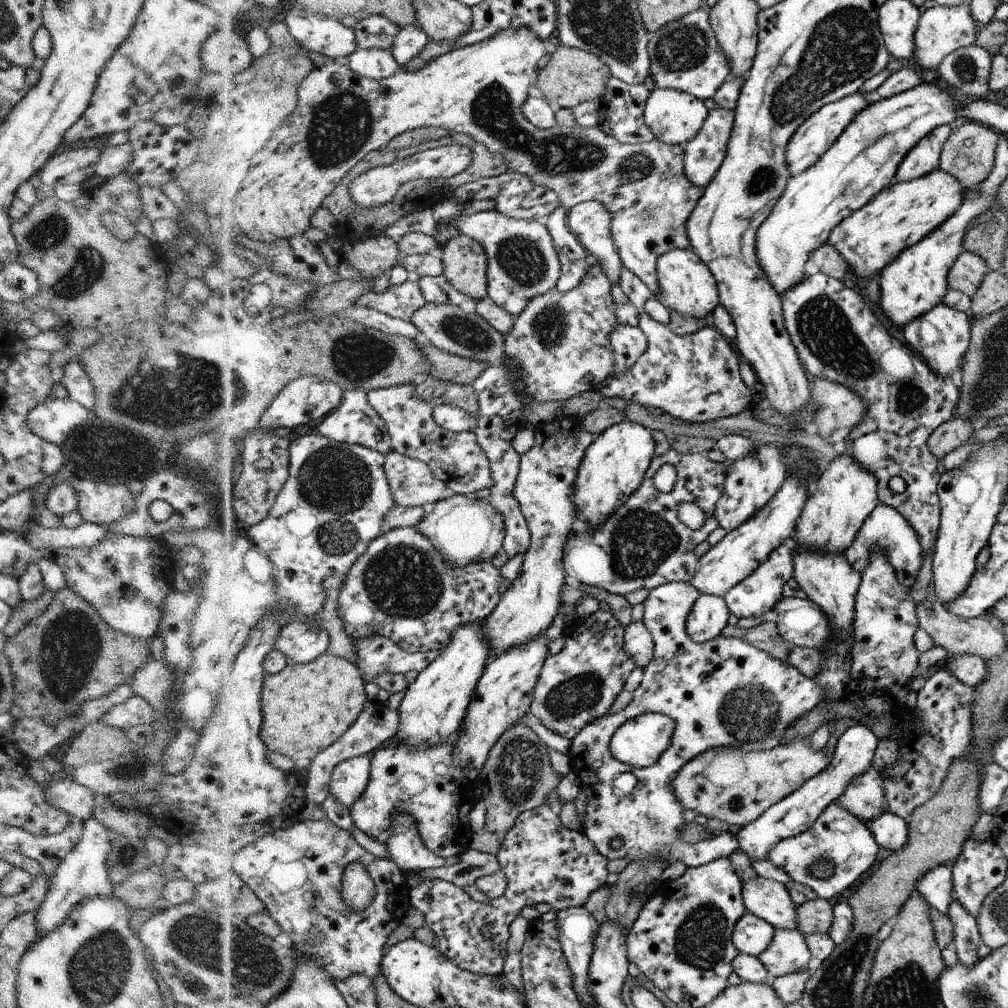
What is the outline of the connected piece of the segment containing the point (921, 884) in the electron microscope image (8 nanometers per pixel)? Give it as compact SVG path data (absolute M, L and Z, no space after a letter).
M942 865L930 868L925 876L918 881L916 891L940 914L947 915L954 895L952 878L952 869L948 866Z

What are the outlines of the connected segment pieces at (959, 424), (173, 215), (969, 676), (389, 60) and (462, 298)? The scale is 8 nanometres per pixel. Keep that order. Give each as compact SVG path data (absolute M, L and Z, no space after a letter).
M953 417L938 426L936 432L929 437L929 449L936 458L942 460L952 450L966 444L972 436L973 428L968 420Z
M141 186L140 192L143 214L152 223L160 219L176 221L180 216L180 208L158 186Z
M976 654L952 656L938 665L953 674L960 682L966 683L966 686L974 688L984 682L988 674L986 661Z
M360 49L347 62L358 73L376 80L396 76L402 69L393 50Z
M445 274L440 277L422 277L419 281L428 303L458 305L468 313L476 311L476 301L450 284Z

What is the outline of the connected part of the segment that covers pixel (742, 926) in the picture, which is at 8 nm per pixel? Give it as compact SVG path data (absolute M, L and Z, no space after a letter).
M747 912L736 924L733 943L739 953L760 956L776 936L776 928L765 919Z

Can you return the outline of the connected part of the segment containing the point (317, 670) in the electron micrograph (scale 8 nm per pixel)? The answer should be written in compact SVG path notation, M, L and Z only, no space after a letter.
M328 652L310 664L290 663L284 672L268 675L265 680L263 702L266 720L261 737L274 754L285 754L294 760L313 761L349 732L369 701L365 673L350 659Z

